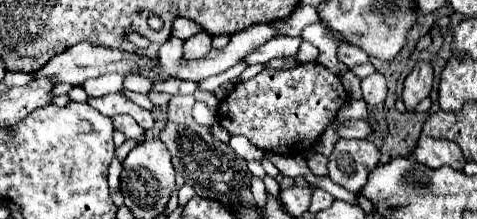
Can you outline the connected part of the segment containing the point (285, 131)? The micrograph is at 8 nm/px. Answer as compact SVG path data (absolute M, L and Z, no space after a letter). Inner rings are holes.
M317 62L297 64L289 70L267 68L255 78L239 82L233 92L221 100L217 118L229 136L245 136L263 152L301 156L313 148L347 98L339 76Z

